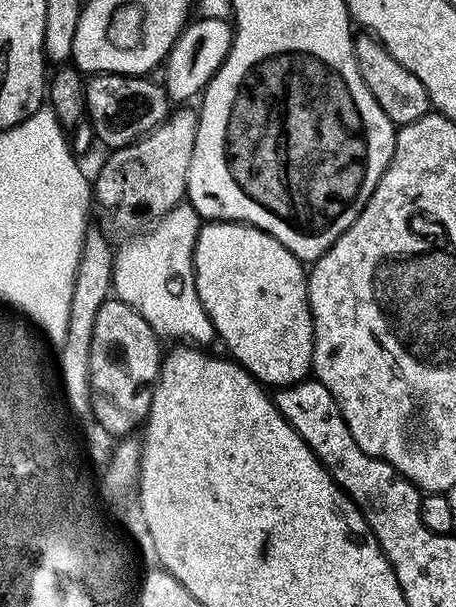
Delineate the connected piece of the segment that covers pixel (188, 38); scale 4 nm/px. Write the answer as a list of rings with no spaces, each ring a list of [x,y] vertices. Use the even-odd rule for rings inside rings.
[[[196,18],[191,21],[166,54],[167,81],[164,91],[172,102],[192,102],[203,93],[232,48],[234,28],[228,20]]]

